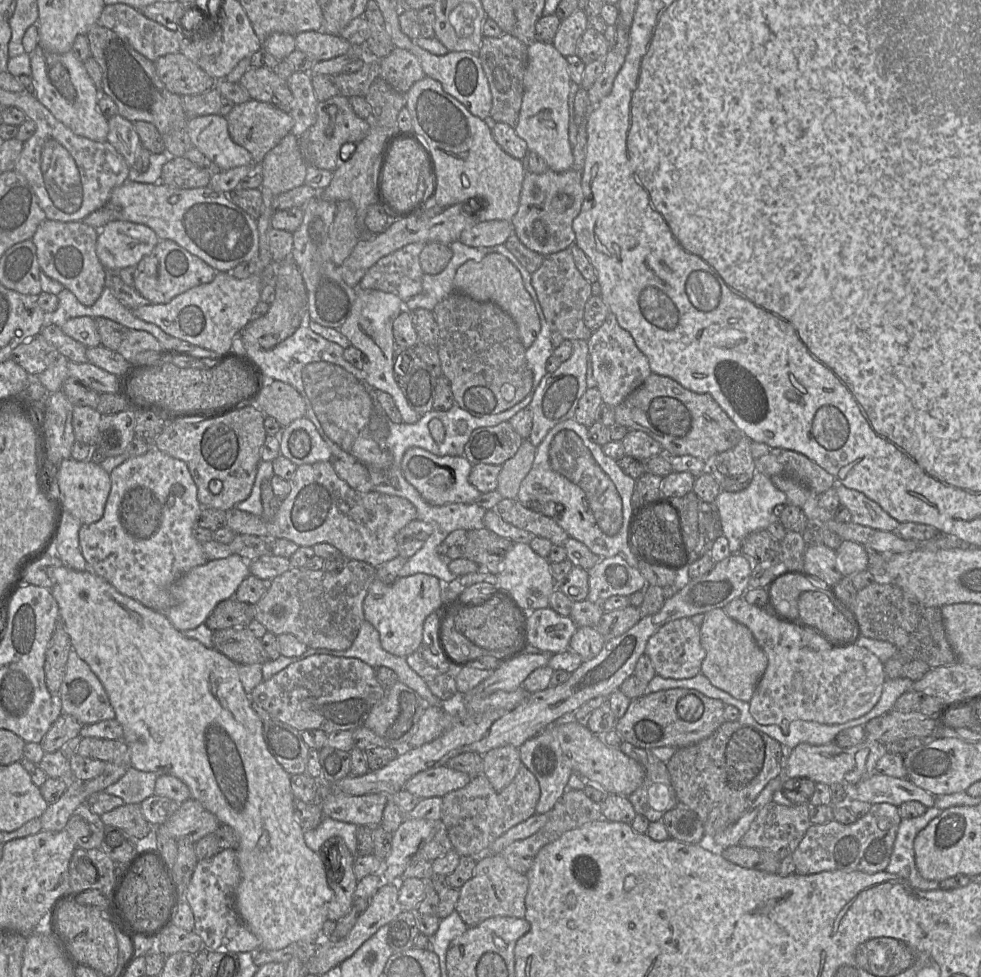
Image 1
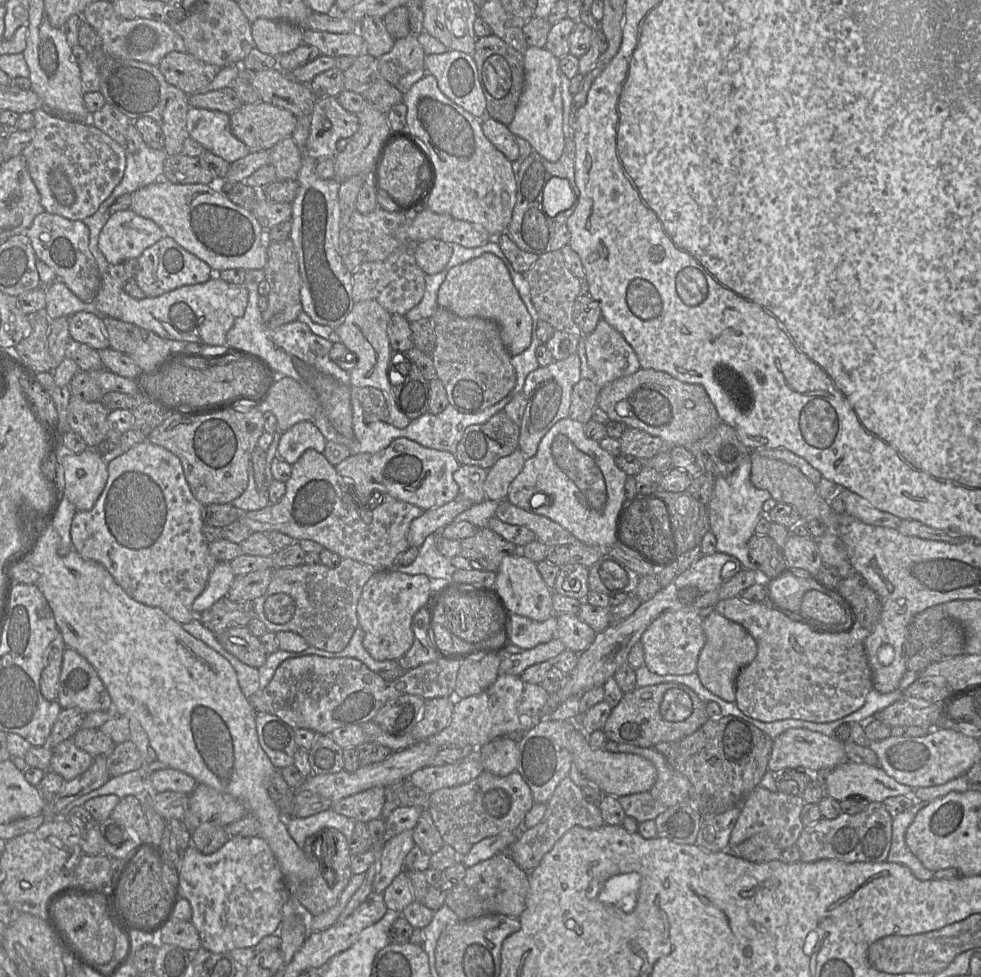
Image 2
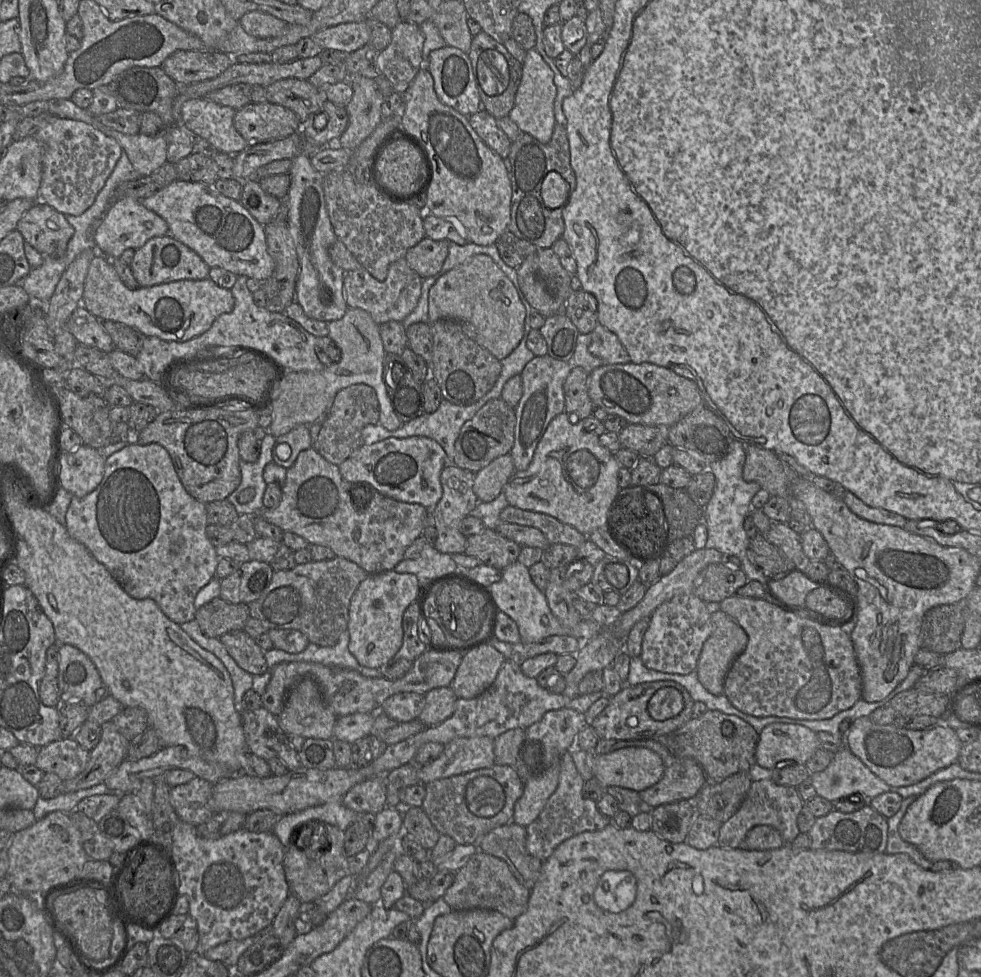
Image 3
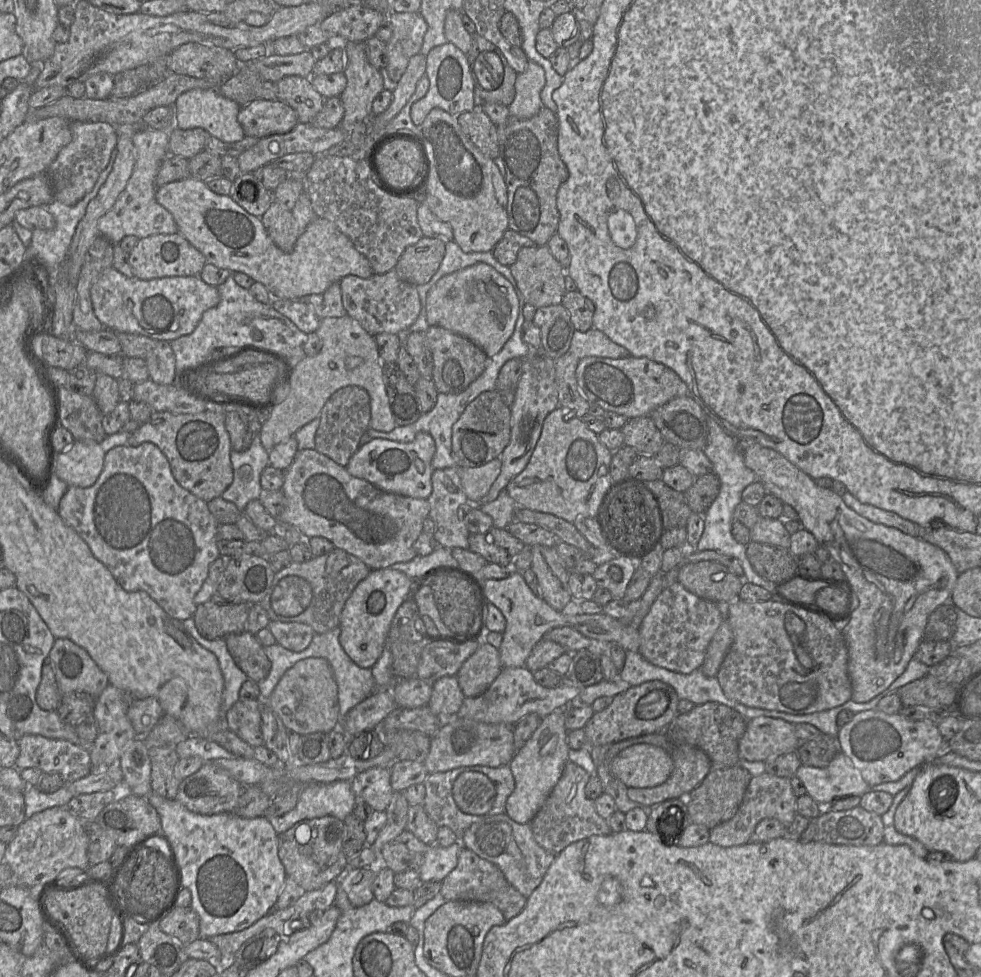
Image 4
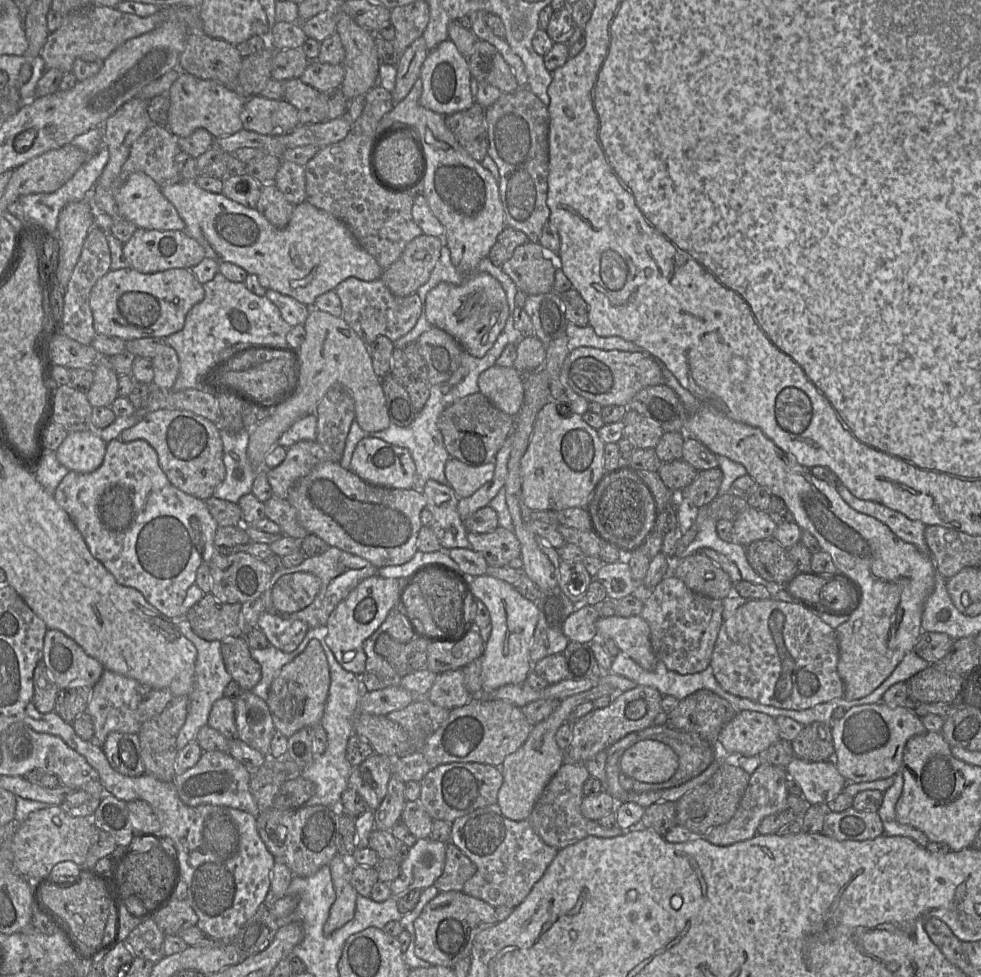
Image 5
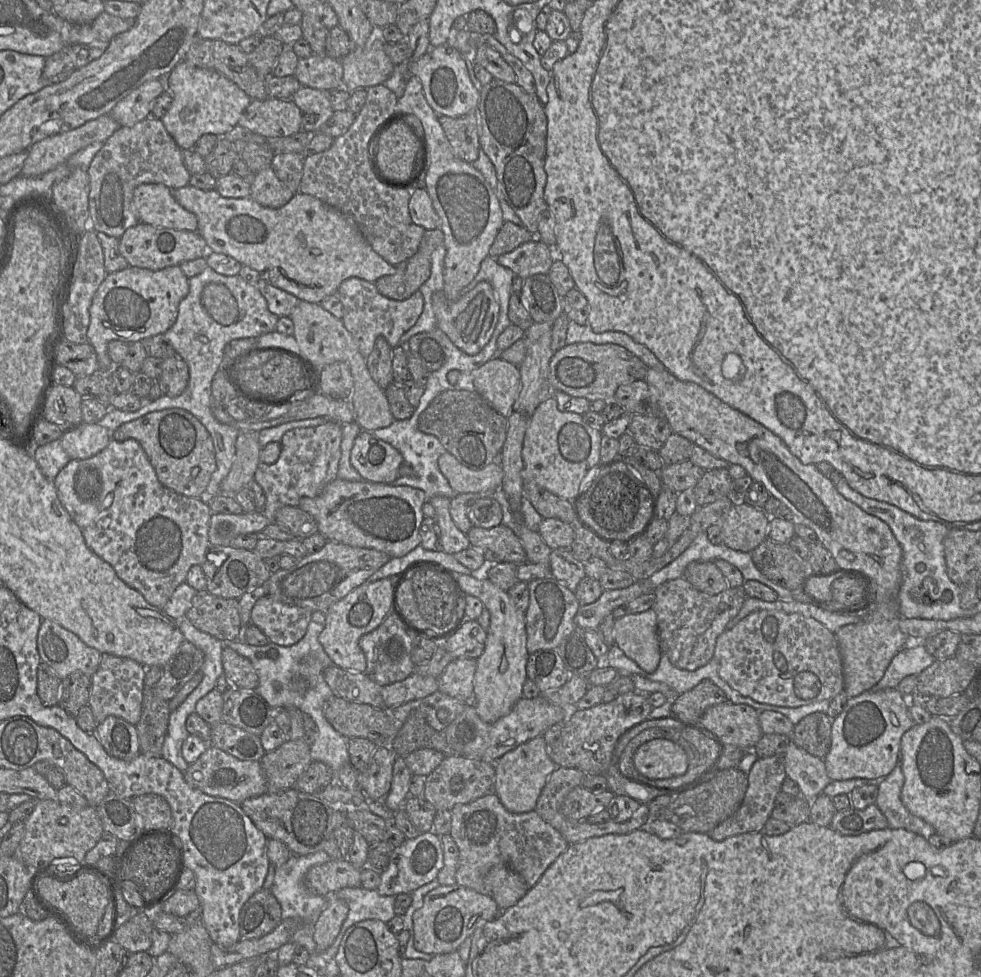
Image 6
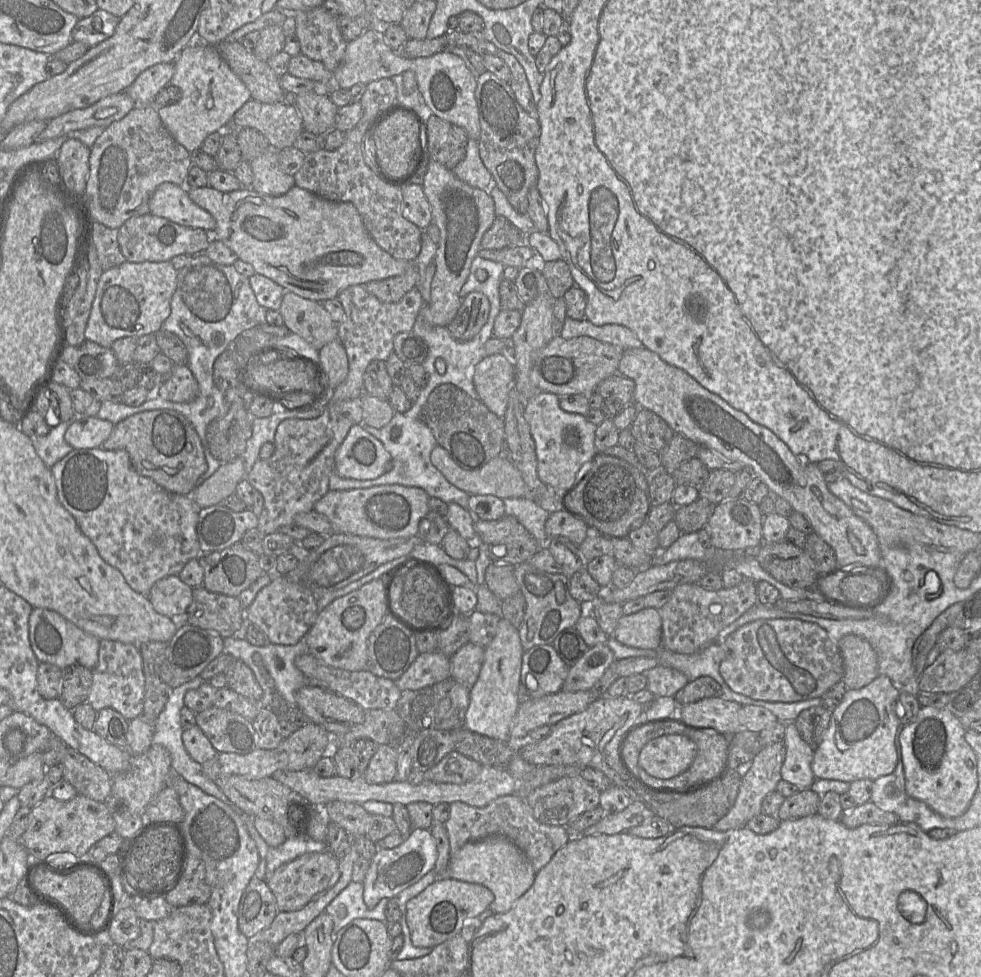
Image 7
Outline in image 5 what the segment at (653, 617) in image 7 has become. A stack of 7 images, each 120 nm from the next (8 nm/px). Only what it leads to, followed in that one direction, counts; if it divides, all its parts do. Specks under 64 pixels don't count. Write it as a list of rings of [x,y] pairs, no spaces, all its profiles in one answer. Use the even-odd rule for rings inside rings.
[[[641,615],[600,617],[597,638],[611,638],[621,652],[646,671],[655,669],[658,658],[650,642],[650,628]]]

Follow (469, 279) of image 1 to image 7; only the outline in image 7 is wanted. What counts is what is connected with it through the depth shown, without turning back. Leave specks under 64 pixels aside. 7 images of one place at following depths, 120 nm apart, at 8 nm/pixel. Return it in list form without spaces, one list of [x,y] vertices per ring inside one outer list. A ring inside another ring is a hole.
[[[471,292],[463,298],[456,316],[447,329],[456,340],[469,341],[487,323],[489,312],[488,298],[481,292]]]

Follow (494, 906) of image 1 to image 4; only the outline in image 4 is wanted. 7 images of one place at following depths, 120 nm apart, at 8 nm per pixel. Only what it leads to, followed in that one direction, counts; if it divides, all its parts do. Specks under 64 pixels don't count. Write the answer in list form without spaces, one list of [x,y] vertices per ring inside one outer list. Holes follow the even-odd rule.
[[[466,847],[460,850],[456,867],[442,880],[440,894],[446,901],[489,902],[502,913],[506,921],[517,916],[527,901],[507,882],[496,865],[480,858]]]

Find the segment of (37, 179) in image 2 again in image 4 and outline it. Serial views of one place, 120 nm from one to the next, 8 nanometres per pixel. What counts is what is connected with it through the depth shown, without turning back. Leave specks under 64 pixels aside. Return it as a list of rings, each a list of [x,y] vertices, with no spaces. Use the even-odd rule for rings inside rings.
[[[70,122],[72,139],[48,167],[53,198],[73,206],[89,193],[100,173],[106,168],[117,143],[116,127],[104,122]]]

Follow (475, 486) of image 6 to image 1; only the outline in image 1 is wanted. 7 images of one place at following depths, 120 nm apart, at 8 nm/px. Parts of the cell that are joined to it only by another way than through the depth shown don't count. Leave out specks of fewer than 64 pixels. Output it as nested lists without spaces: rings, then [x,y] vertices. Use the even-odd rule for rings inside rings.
[[[524,440],[515,455],[501,465],[496,491],[502,498],[516,499],[521,482],[532,467],[536,449],[529,440]]]

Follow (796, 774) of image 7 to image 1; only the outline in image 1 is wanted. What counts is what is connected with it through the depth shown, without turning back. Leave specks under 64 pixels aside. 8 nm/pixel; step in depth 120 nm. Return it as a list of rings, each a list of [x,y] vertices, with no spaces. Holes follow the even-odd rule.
[[[875,773],[853,787],[844,787],[849,799],[858,799],[873,804],[887,803],[897,808],[904,802],[916,801],[927,809],[934,807],[935,797],[917,787],[907,778],[900,779]]]

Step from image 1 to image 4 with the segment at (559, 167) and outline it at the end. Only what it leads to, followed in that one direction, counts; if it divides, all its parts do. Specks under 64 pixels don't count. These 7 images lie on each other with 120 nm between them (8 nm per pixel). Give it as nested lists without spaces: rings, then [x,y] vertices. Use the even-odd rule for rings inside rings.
[[[528,60],[527,69],[518,74],[515,82],[515,98],[508,106],[510,117],[528,119],[535,116],[544,106],[540,94],[545,82],[543,68]]]

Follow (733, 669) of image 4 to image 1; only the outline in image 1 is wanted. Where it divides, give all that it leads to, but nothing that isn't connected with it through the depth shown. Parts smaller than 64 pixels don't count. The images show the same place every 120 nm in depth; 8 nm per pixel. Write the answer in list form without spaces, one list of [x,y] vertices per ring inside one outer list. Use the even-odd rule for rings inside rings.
[[[743,596],[729,602],[724,612],[746,626],[758,646],[767,656],[767,668],[749,701],[753,718],[763,725],[789,724],[793,720],[815,721],[821,724],[842,724],[867,714],[879,701],[886,675],[883,663],[868,649],[853,645],[845,649],[815,651],[803,645],[804,628],[789,625],[768,608],[748,603]]]

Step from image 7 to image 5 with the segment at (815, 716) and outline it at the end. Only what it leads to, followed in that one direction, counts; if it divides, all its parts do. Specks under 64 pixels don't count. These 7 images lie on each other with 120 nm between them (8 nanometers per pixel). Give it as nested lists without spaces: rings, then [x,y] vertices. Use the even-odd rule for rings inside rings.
[[[813,722],[804,726],[792,740],[796,757],[810,762],[833,760],[834,740],[832,728],[824,722]]]

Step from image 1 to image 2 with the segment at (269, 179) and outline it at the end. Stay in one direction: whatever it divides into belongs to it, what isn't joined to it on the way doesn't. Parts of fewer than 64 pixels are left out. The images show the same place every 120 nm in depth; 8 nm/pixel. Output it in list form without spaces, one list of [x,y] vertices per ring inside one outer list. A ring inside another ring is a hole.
[[[292,136],[277,142],[270,150],[270,164],[275,167],[276,180],[296,180],[301,167],[300,151]]]

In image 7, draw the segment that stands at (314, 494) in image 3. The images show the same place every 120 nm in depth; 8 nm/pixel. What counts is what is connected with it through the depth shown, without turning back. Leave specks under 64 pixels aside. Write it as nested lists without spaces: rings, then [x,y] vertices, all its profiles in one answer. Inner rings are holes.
[[[381,485],[366,489],[329,490],[314,505],[313,511],[324,515],[330,522],[332,533],[344,533],[379,539],[404,538],[418,535],[420,520],[430,511],[428,494],[421,488],[402,485]]]

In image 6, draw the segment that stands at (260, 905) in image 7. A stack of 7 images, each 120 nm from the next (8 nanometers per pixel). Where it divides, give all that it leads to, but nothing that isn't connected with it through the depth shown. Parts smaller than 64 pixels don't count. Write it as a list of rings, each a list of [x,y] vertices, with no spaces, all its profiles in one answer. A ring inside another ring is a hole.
[[[261,888],[243,905],[239,916],[241,939],[256,939],[273,931],[282,921],[281,907],[271,890]]]

